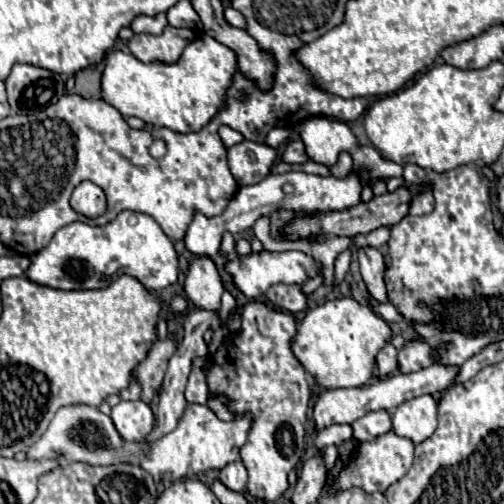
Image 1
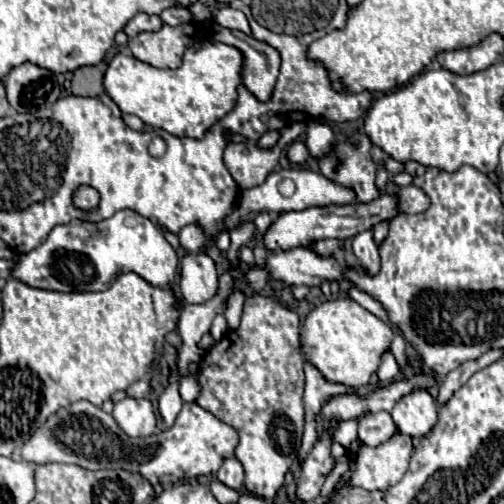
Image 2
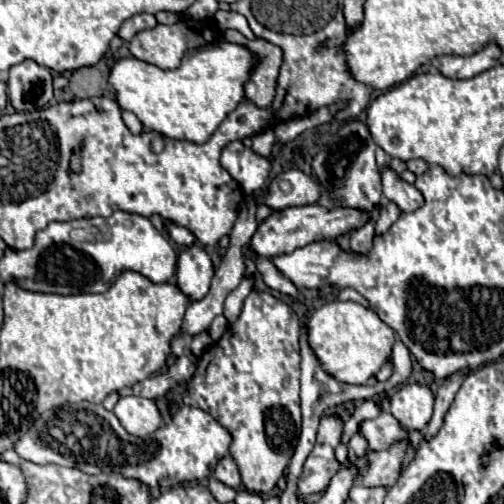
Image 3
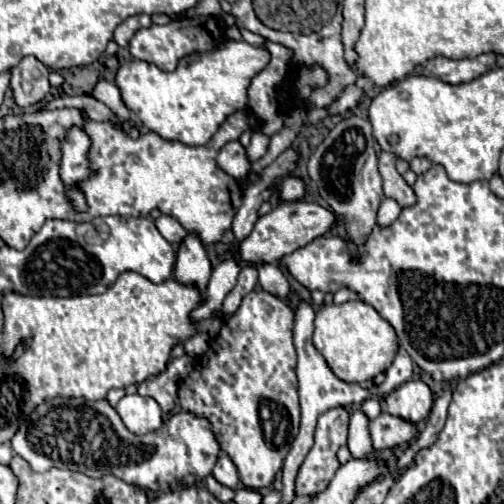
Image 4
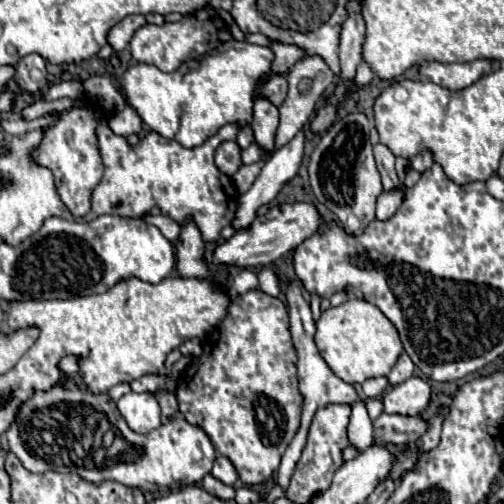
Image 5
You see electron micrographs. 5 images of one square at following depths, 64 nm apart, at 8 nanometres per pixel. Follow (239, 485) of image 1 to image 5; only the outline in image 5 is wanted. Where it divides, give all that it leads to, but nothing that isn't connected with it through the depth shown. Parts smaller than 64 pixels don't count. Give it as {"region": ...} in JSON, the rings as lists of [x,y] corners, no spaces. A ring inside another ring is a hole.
{"region":[[[218,456],[216,462],[214,462],[214,468],[212,468],[212,476],[218,478],[220,482],[224,482],[226,486],[234,486],[236,480],[238,480],[238,472],[236,468],[232,466],[232,462],[226,458],[226,456]]]}

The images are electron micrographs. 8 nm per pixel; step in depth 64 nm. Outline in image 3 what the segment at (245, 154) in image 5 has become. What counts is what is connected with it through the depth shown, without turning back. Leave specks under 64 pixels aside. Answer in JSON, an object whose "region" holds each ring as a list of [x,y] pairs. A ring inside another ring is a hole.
{"region":[[[266,130],[266,132],[260,132],[252,138],[252,148],[256,154],[260,156],[268,156],[274,148],[274,142],[276,142],[276,136],[274,136],[274,130]]]}

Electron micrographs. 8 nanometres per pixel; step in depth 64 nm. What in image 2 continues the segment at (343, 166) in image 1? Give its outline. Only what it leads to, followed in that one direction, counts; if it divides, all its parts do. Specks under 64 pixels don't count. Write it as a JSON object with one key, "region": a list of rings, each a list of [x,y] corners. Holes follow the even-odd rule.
{"region":[[[366,134],[344,136],[330,156],[318,160],[326,178],[356,190],[356,202],[372,202],[380,196],[374,184],[376,162],[370,156],[370,146]]]}

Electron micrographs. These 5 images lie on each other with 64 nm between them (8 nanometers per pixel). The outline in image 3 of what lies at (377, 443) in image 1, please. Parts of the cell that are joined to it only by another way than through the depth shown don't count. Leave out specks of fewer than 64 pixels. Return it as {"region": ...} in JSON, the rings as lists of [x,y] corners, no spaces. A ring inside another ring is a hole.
{"region":[[[408,438],[398,440],[396,444],[388,446],[386,450],[368,450],[366,452],[366,470],[362,474],[362,484],[366,488],[384,486],[390,488],[400,478],[404,468],[404,458],[408,452]]]}

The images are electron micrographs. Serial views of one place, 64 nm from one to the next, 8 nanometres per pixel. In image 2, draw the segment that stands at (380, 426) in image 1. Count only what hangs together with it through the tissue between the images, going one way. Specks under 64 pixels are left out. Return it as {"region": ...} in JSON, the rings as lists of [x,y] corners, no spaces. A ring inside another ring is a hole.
{"region":[[[388,412],[366,414],[358,420],[358,438],[368,446],[378,446],[396,434],[396,424]]]}

